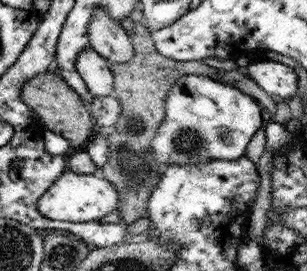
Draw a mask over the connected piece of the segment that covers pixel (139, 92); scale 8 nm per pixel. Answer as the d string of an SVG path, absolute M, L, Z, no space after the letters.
M143 22L136 23L134 27L134 33L132 34L131 41L133 44L134 56L132 60L128 62L112 62L109 65L109 70L113 74L113 95L116 97L123 108L119 119L116 121L114 132L108 133L108 150L109 158L106 164L100 168L99 176L103 177L106 181L109 181L118 192L118 209L120 210L120 216L122 217L121 223L123 225L130 225L136 220L139 220L144 216L145 210L148 207L148 199L152 195L152 190L156 189L156 186L160 183L161 176L163 174L163 168L154 160L150 145L152 145L152 139L155 138L161 122L165 117L165 100L167 99L169 90L172 88L173 83L177 78L184 75L196 74L206 75L210 78L220 81L222 84L233 86L243 93L247 93L254 98L259 104L265 106L270 114L274 114L276 110L277 98L271 96L267 92L264 92L263 88L260 88L256 81L245 73L243 70L228 71L218 69L215 66L208 65L204 60L200 61L179 61L173 58L165 57L161 55L155 47L154 39L151 37L151 31L145 27Z

